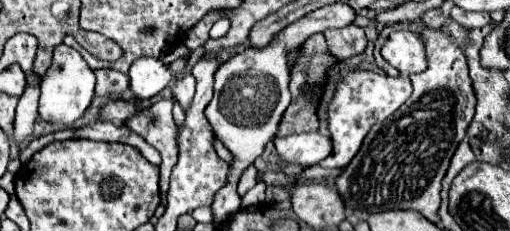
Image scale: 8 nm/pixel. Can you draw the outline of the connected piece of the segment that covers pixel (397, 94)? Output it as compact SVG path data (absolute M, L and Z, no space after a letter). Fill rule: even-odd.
M374 72L346 74L344 80L338 84L334 100L330 102L330 108L328 108L334 152L328 158L324 158L324 162L320 162L320 166L324 166L324 168L348 166L350 160L360 150L362 140L370 132L370 128L374 124L386 120L390 114L394 114L402 106L402 102L408 100L408 94L412 94L412 84L404 76L390 78L386 74L374 74Z

